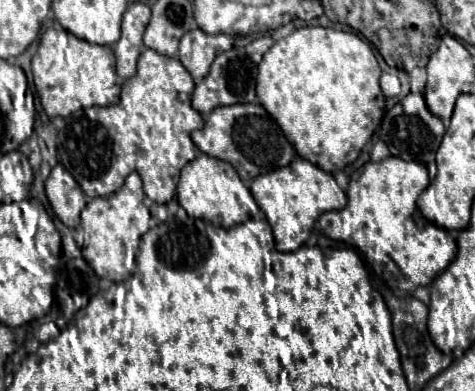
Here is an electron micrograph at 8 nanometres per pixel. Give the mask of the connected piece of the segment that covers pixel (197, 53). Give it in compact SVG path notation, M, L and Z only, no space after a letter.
M193 29L187 35L183 35L179 43L179 61L195 79L203 79L207 75L211 61L217 53L227 51L233 47L237 35L209 35L201 29Z

